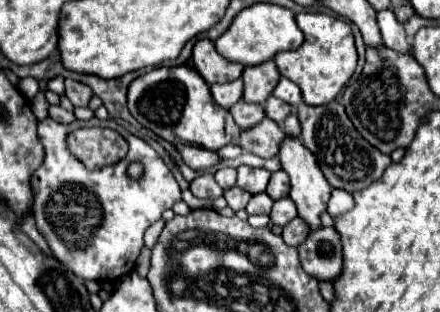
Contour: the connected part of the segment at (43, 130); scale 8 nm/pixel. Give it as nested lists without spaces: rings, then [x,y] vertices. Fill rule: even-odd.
[[[45,118],[39,122],[37,134],[43,144],[45,158],[31,176],[33,216],[37,230],[49,244],[53,256],[83,280],[113,282],[123,274],[129,274],[143,248],[145,230],[159,220],[167,208],[181,200],[181,190],[169,168],[147,142],[129,134],[111,118],[105,122],[99,118],[91,118],[87,122],[75,120],[73,124],[59,124],[53,118]],[[81,126],[119,128],[121,136],[129,144],[127,158],[115,166],[87,170],[67,148],[67,136]],[[131,160],[145,166],[145,176],[141,180],[131,180],[127,176]]]

